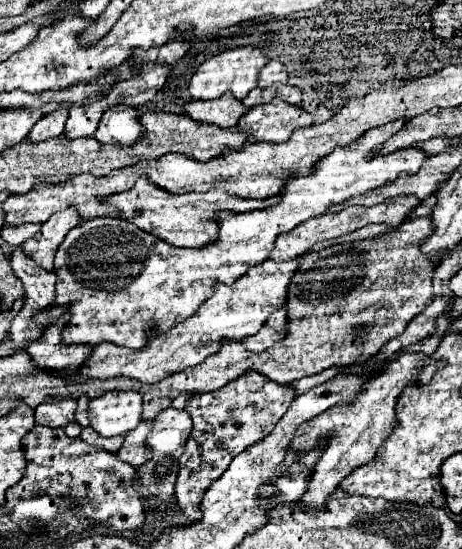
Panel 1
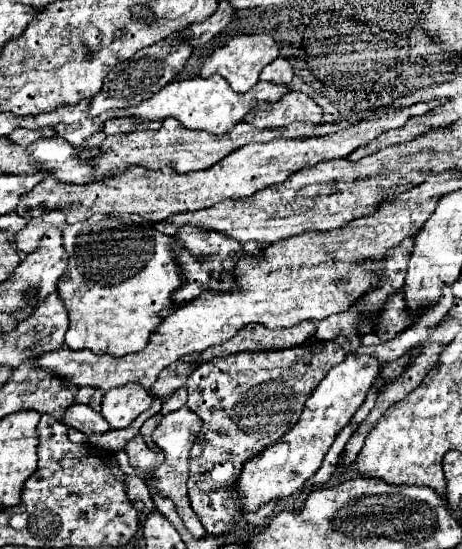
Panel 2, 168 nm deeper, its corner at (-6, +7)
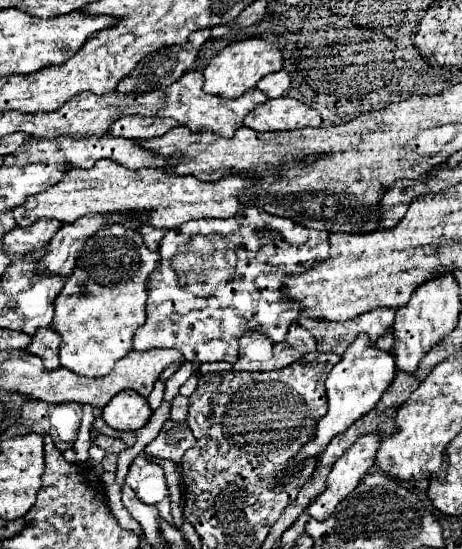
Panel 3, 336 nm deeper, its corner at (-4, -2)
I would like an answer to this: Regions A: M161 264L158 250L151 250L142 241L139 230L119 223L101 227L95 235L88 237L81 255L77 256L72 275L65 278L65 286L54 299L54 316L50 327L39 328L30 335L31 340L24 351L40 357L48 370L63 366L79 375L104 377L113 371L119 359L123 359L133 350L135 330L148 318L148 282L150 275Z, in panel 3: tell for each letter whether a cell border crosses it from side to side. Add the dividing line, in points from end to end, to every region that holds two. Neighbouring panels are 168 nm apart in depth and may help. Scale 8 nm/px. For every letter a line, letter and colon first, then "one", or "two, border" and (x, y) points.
A: two, border (50, 327), (60, 335), (58, 348), (60, 365)

